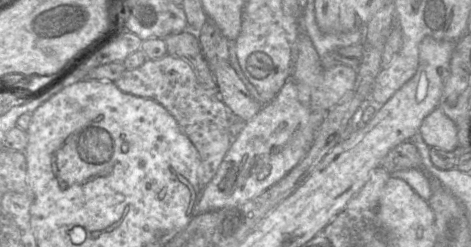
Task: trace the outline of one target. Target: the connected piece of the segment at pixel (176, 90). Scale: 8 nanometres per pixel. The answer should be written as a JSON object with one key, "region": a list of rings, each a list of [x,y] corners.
{"region":[[[169,54],[157,60],[147,59],[139,68],[126,70],[114,83],[124,93],[158,102],[175,118],[200,155],[200,185],[202,189],[207,186],[231,147],[231,113],[217,91],[204,88],[188,62]]]}

